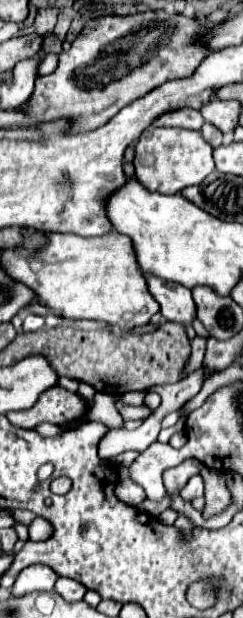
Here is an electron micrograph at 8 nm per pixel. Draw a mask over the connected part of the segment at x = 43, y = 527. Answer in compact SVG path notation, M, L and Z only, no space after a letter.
M35 517L33 523L29 525L29 539L31 541L43 541L51 535L51 523L45 521L43 517Z

